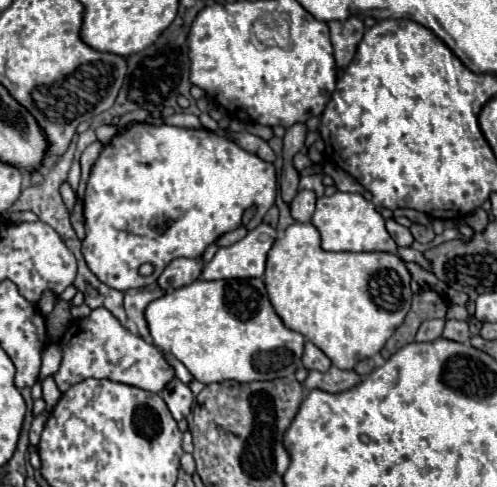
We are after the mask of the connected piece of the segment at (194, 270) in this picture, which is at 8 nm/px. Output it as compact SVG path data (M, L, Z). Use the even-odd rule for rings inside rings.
M177 258L163 270L157 284L163 290L175 290L175 288L187 286L193 280L197 280L201 276L201 272L203 272L201 258Z

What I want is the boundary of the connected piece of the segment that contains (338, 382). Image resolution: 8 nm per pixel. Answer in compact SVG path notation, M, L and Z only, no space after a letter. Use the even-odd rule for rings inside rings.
M331 366L329 372L321 374L317 370L311 370L307 380L303 382L305 390L323 390L323 392L329 392L329 394L339 394L339 392L345 392L353 386L357 386L361 382L361 378L353 372L353 370L339 370L335 366Z

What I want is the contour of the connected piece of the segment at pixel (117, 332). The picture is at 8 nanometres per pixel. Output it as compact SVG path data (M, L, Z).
M105 308L93 310L91 316L83 320L73 320L61 338L61 350L63 360L55 374L55 382L61 392L85 378L109 378L149 392L161 392L175 378L175 372L163 352L155 344L147 344L143 338L129 334Z

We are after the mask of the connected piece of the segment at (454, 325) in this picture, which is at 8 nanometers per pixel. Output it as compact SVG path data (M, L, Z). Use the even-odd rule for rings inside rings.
M447 320L441 336L447 340L455 340L455 342L467 342L469 326L467 326L467 322L461 322L461 320Z

